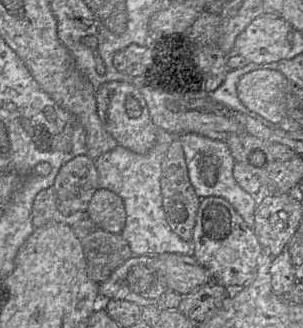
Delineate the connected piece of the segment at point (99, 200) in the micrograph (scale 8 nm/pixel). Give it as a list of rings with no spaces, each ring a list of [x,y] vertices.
[[[98,188],[86,212],[98,227],[107,232],[120,234],[125,226],[126,212],[123,200],[110,190]]]

